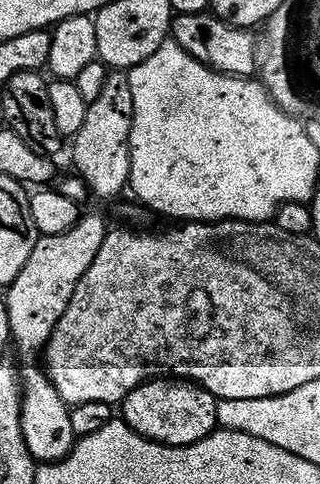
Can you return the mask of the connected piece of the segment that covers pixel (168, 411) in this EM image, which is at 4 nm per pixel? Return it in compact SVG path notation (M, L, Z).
M185 378L143 380L120 401L120 419L132 431L158 444L184 446L203 440L218 427L218 400L201 384Z

